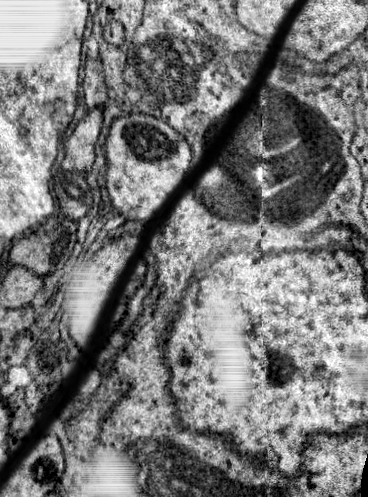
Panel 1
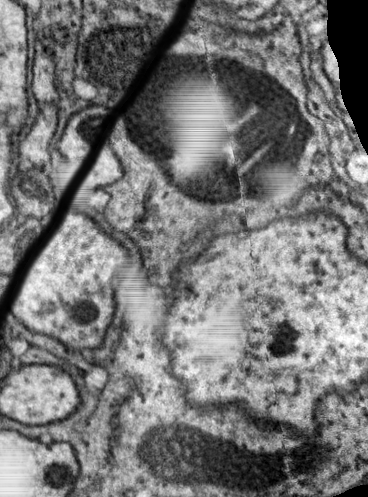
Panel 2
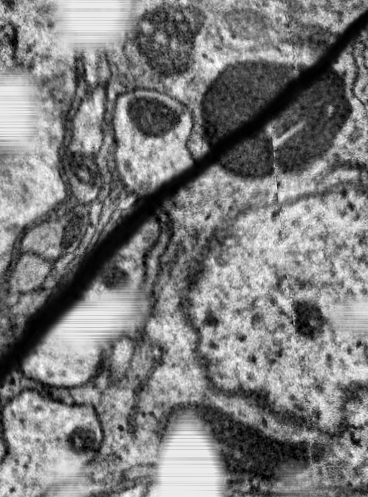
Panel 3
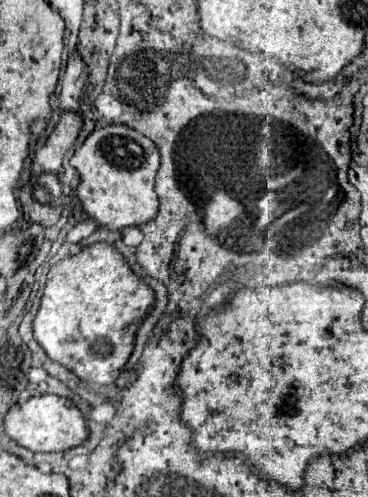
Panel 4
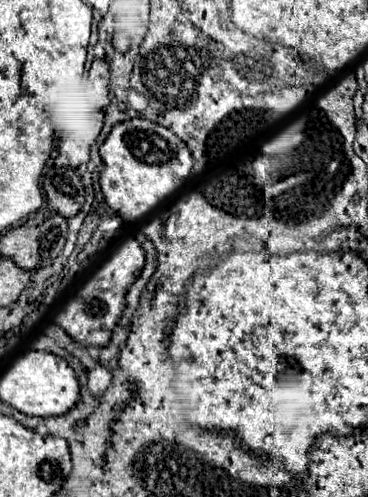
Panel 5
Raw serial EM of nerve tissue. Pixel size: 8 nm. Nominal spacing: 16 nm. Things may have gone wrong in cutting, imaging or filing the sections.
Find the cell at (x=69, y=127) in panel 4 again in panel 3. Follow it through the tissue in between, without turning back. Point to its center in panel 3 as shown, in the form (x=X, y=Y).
(x=88, y=126)

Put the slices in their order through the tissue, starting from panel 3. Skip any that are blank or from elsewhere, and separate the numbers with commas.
3, 1, 5, 2, 4

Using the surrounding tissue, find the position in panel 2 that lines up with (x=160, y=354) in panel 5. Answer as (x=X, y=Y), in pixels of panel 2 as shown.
(x=154, y=345)

